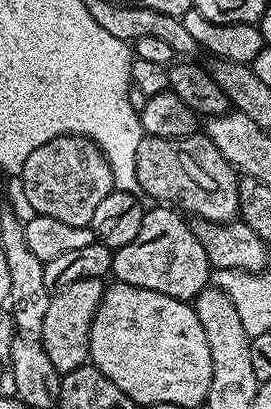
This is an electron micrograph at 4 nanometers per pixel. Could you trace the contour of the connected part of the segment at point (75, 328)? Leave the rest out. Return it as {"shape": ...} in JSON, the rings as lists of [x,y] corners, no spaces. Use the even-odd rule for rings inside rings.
{"shape":[[[100,278],[81,279],[52,296],[49,311],[45,311],[42,343],[49,363],[57,367],[60,375],[88,364],[91,351],[91,324],[103,298],[105,285]]]}

